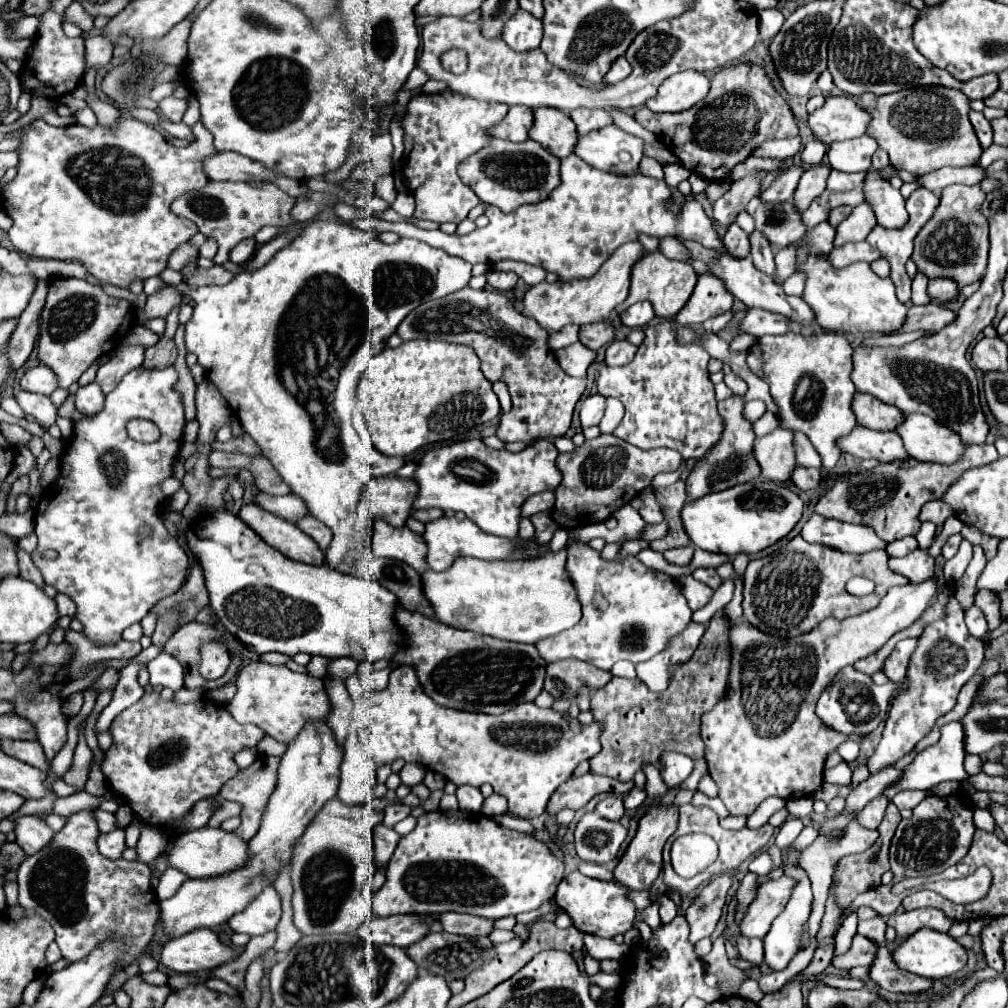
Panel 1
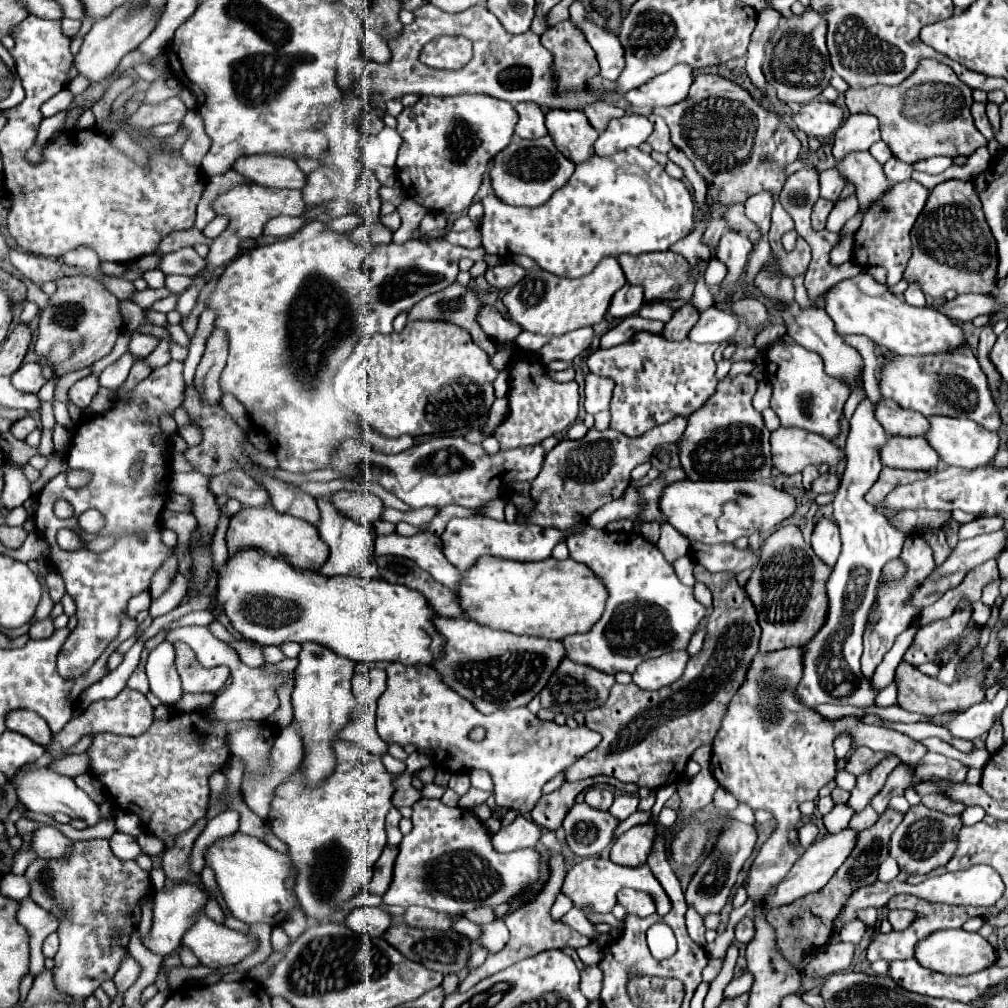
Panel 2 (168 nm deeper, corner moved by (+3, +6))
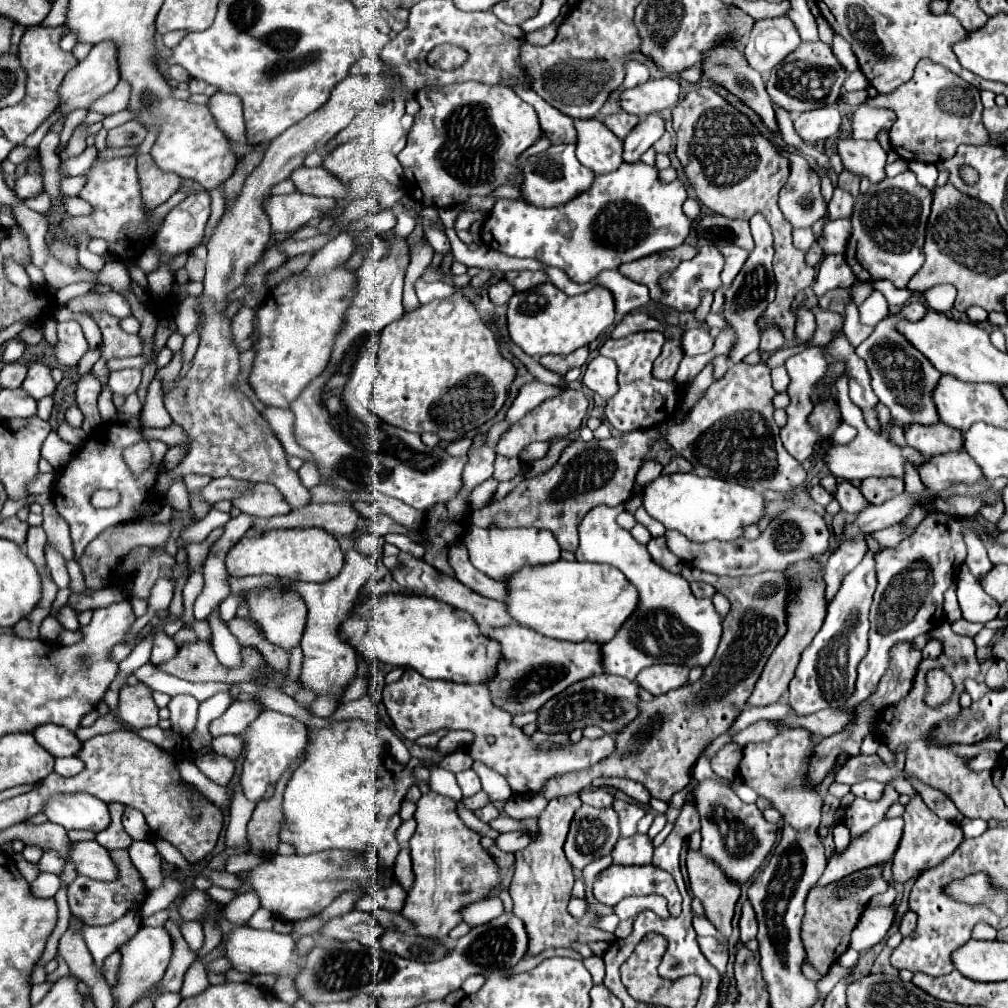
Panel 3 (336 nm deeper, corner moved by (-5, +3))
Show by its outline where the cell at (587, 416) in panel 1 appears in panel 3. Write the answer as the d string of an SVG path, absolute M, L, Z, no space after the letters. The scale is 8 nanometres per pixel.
M598 355L592 359L584 371L584 385L594 393L602 395L602 399L610 399L616 393L616 363L608 357Z

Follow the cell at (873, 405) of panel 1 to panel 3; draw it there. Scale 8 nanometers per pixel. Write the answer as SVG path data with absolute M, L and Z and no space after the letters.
M936 423L932 427L920 427L920 425L904 425L906 429L906 441L910 447L918 449L922 455L940 455L950 451L962 451L964 447L964 435L960 429L948 427L944 423Z

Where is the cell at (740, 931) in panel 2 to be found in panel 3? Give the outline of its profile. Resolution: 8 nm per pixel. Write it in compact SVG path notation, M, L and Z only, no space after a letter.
M744 901L744 905L742 905L742 915L740 915L740 939L742 939L742 943L754 939L754 937L756 937L756 931L758 931L756 913L752 911L750 901Z

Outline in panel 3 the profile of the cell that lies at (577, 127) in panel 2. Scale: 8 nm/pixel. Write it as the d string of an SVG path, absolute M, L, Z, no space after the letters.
M598 119L576 121L576 131L576 155L584 167L594 173L610 173L622 165L622 141Z

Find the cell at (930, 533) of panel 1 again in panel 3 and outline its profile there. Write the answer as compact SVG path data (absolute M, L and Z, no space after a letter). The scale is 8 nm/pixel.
M952 587L952 589L946 593L944 611L946 611L948 621L952 621L952 623L958 621L958 619L962 619L962 613L960 613L960 607L958 607L958 601L956 601L956 587Z

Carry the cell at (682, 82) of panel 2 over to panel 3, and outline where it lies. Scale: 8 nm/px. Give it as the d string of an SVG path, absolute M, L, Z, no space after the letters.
M662 77L662 79L650 79L648 83L632 89L624 89L618 97L618 105L622 111L644 119L650 113L658 113L670 105L676 105L678 95L680 95L678 81Z

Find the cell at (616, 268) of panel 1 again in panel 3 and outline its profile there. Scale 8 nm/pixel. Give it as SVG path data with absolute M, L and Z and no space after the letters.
M550 283L518 291L508 303L508 335L514 345L532 357L548 353L568 355L578 347L590 345L602 331L614 323L614 301L604 287L594 287L588 293L568 297L556 291Z

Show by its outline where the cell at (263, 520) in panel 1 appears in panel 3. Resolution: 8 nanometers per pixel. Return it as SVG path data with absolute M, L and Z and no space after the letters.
M250 529L226 555L226 571L234 577L272 575L288 581L324 583L334 579L342 569L344 553L338 541L322 529L278 529L260 533Z

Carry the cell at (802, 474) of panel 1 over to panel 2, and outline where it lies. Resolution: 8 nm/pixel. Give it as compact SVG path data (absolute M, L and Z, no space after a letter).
M826 472L826 474L820 474L820 476L812 482L812 492L816 492L816 494L834 492L838 486L840 486L838 476L836 476L834 472Z

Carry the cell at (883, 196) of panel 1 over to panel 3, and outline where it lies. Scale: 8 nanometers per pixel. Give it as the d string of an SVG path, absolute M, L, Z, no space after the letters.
M840 139L836 145L838 155L842 157L844 169L868 177L870 183L880 183L884 179L884 165L886 165L886 151L880 147L878 141L858 141L858 139Z

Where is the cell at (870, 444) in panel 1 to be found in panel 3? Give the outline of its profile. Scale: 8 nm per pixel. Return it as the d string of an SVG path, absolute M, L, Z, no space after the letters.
M958 451L952 455L930 457L928 467L920 469L920 479L928 489L940 493L958 481L972 485L984 479L984 473L970 455L964 455L964 451Z

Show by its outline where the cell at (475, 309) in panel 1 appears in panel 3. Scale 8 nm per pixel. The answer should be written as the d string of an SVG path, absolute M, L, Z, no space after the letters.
M568 389L556 397L550 397L542 405L532 409L522 421L512 425L500 437L500 441L496 445L496 453L504 455L504 457L516 457L532 441L552 441L554 437L568 437L570 433L574 433L580 427L584 415L586 415L586 409L588 409L588 399L584 397L582 391Z

